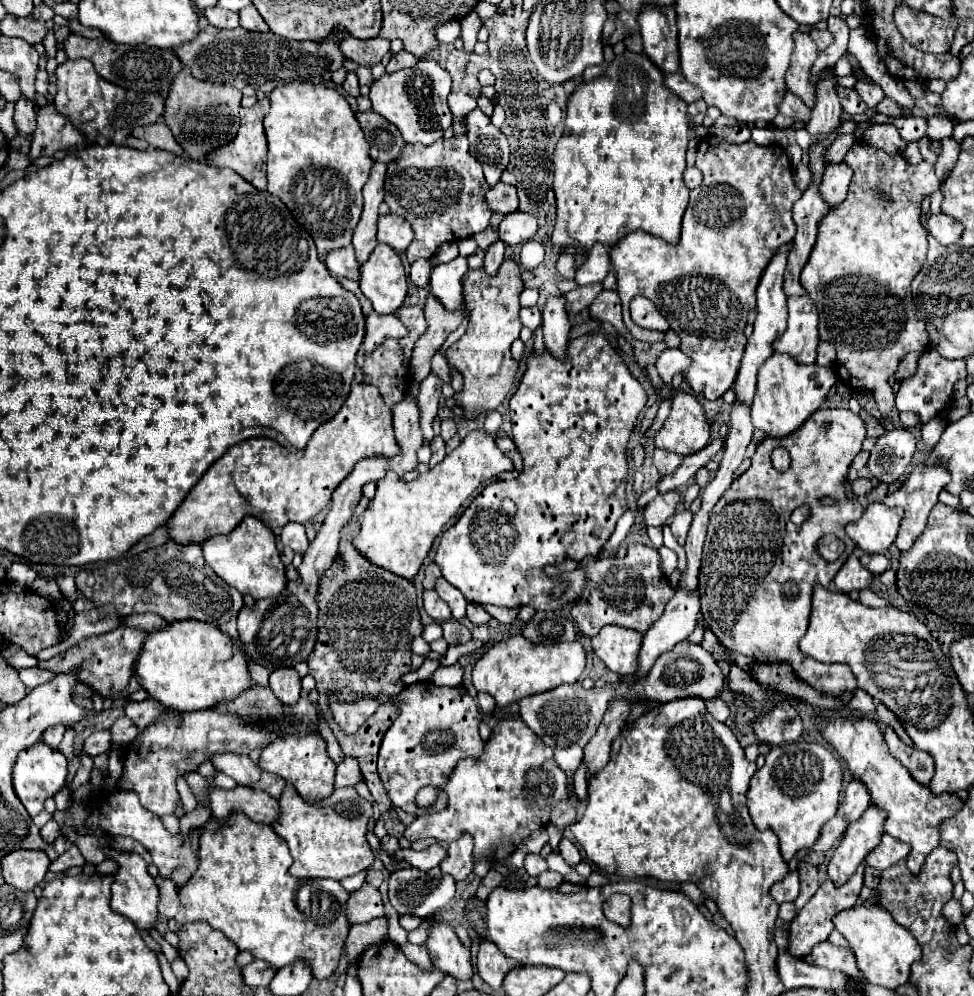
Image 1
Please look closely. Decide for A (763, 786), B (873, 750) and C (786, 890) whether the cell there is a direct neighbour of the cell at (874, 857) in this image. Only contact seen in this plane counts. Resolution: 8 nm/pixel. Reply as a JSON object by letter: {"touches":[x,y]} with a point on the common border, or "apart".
{"A":"apart","B":{"touches":[900,840]},"C":"apart"}

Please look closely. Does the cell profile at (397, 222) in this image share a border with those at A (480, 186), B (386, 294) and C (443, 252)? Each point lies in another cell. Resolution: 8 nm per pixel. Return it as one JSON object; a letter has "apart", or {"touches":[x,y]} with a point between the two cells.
{"A":{"touches":[409,225]},"B":{"touches":[389,246]},"C":"apart"}

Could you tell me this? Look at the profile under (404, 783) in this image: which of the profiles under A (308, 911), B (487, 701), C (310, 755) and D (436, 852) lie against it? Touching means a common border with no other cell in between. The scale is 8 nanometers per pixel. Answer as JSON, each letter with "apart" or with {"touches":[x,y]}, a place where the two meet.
{"A":"apart","B":{"touches":[478,705]},"C":"apart","D":"apart"}

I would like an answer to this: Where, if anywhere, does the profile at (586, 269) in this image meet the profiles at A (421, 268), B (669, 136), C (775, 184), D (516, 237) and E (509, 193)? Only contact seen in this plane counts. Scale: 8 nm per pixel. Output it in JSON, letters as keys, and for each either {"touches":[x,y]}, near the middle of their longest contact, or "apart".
{"A":"apart","B":{"touches":[589,248]},"C":{"touches":[609,258]},"D":"apart","E":"apart"}

